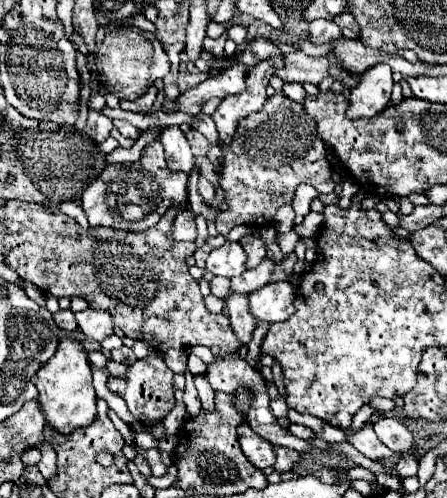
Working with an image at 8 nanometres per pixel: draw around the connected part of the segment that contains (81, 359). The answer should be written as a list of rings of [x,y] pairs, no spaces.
[[[61,338],[59,350],[51,356],[51,362],[35,374],[33,384],[39,390],[39,404],[47,418],[47,424],[59,430],[61,434],[69,434],[79,426],[87,426],[95,420],[95,390],[91,384],[91,362],[87,358],[87,350],[73,338]]]

